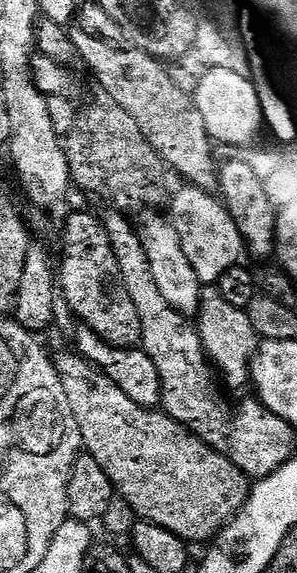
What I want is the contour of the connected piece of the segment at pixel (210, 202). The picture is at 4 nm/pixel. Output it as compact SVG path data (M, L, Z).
M191 184L187 188L181 189L171 202L171 215L169 221L173 225L177 236L179 236L180 246L187 261L192 266L198 280L205 286L214 285L233 266L240 263L241 254L244 255L244 242L241 233L235 228L234 221L224 208L224 203L219 201L214 195L209 195L202 187L195 187Z

